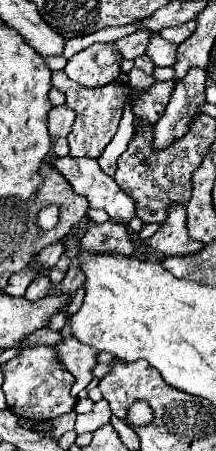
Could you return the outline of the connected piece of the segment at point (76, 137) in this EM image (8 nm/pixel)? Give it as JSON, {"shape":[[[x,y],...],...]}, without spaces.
{"shape":[[[64,70],[52,72],[52,86],[66,94],[66,106],[76,112],[72,132],[68,134],[70,156],[98,158],[118,128],[118,122],[122,118],[122,108],[130,96],[130,86],[124,86],[124,84],[116,86],[116,82],[112,82],[112,84],[106,84],[102,88],[82,88],[76,82],[72,82],[64,74]]]}

